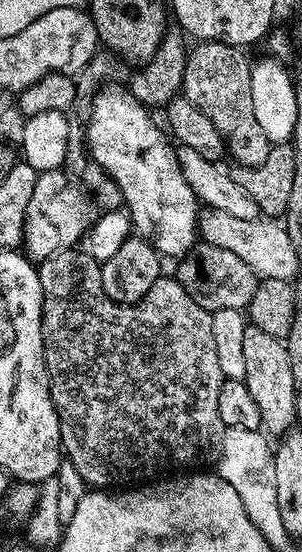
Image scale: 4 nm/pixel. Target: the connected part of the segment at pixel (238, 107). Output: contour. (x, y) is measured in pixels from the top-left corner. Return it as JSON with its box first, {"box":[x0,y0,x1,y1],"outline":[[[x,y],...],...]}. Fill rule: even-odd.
{"box":[182,41,273,165],"outline":[[[199,41],[196,46],[187,55],[182,96],[213,119],[213,127],[223,136],[226,152],[230,156],[232,153],[239,165],[265,163],[265,155],[269,155],[273,143],[261,131],[261,123],[257,123],[257,114],[253,111],[252,58],[247,58],[240,46],[220,41]]]}

